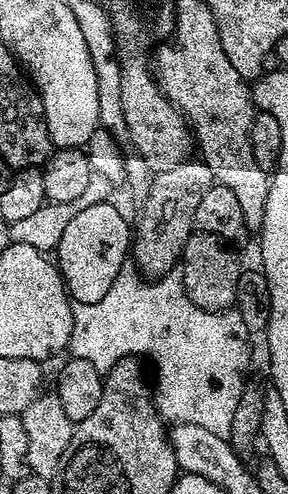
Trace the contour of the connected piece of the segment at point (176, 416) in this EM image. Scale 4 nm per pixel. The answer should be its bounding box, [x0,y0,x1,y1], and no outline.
[67,265,253,437]

